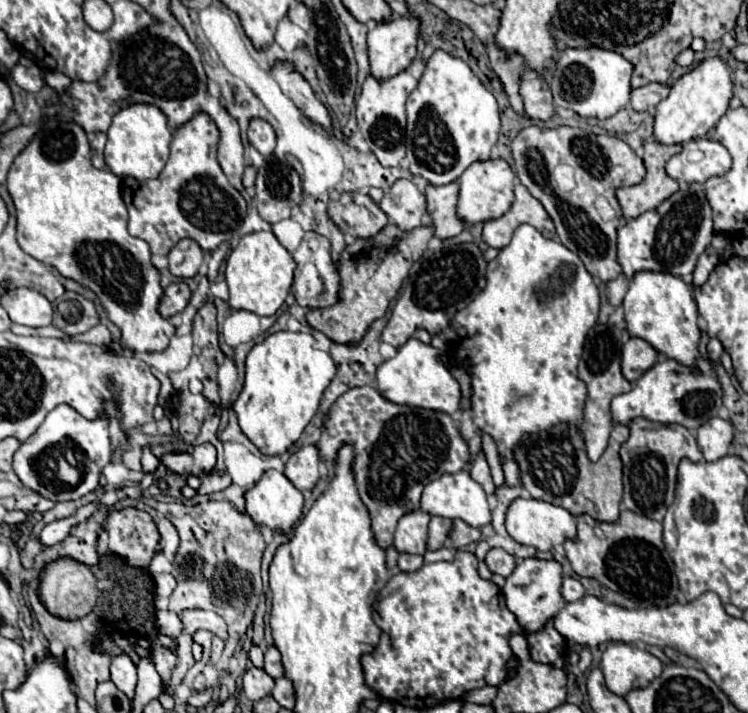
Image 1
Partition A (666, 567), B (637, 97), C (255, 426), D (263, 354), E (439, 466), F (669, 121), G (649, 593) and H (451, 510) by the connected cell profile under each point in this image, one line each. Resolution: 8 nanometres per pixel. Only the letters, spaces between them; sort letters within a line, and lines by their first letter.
A G
B
C D
E
F
H

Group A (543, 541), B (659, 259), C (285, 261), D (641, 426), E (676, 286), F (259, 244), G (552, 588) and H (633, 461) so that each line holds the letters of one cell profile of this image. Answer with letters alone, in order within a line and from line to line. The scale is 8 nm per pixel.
A
B
C F
D H
E
G

